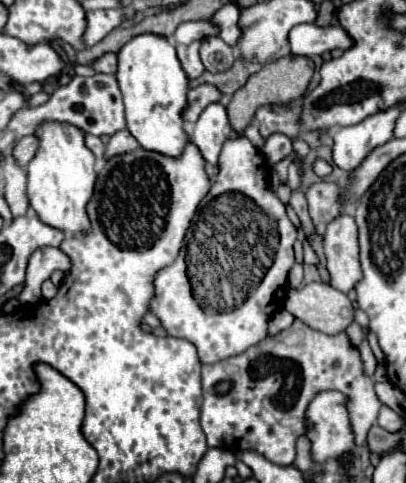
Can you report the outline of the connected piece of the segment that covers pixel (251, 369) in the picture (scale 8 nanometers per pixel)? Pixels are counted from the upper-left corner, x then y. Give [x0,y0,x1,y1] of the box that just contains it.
[201,319,381,467]

